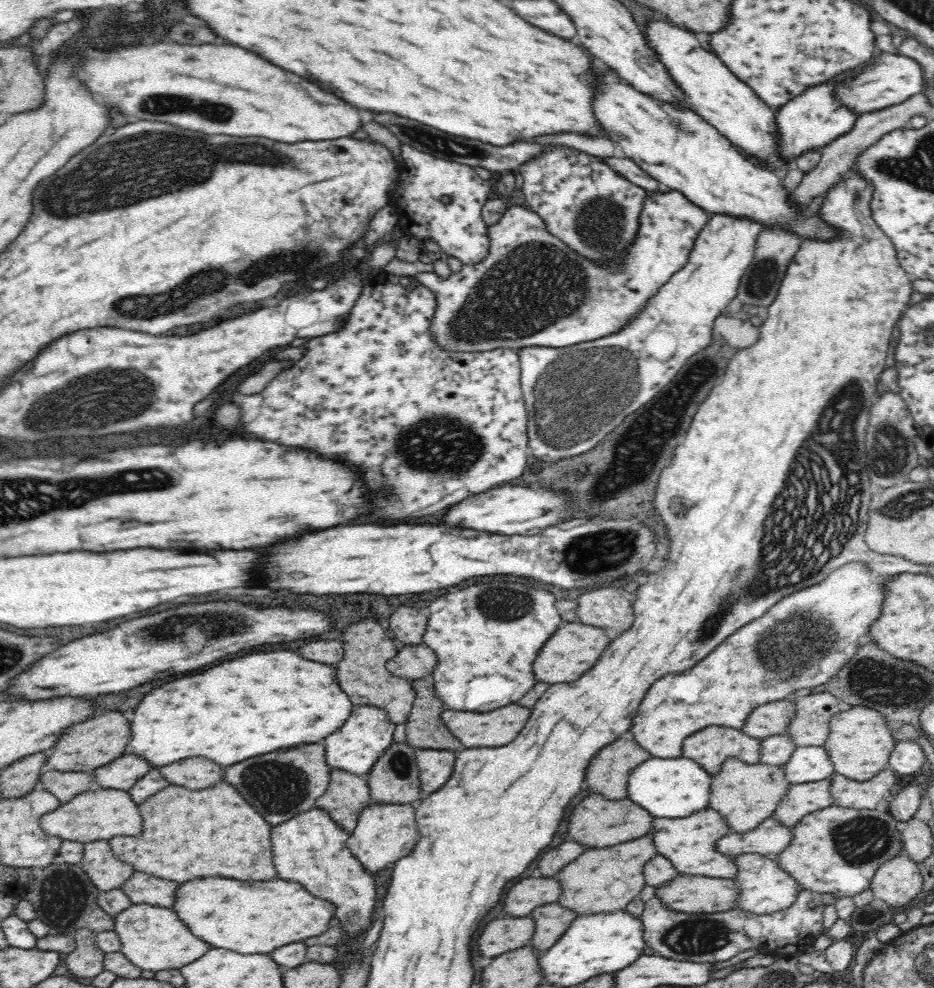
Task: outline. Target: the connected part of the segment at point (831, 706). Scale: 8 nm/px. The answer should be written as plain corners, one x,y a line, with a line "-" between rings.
811,693
796,698
796,718
787,728
787,734
797,744
823,746
830,734
830,722
841,709
838,698
830,693

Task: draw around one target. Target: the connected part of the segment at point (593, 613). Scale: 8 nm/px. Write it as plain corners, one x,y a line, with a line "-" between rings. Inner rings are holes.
604,586
591,590
585,590
577,598
577,621
590,626
600,627
601,629
614,630
618,634
627,631
634,622
633,604
628,598
622,595
621,591
614,589
612,586

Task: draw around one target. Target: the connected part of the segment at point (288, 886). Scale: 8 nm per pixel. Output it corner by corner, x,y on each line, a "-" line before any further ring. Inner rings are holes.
198,878
182,884
178,888
178,898
174,904
174,910
182,918
184,924
202,938
204,942
212,944
214,948
228,948
240,954
268,954
280,946
286,946
290,942
300,942
312,936
320,936
330,928
330,920
334,918
336,908
330,904
326,908
326,900
320,900
304,886
296,882
284,882
284,880
272,880
272,882
242,882
242,880
230,880
230,878

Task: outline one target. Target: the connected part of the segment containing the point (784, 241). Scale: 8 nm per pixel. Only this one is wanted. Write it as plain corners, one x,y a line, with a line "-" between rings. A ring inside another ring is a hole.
763,230
758,236
755,244
754,258
742,275
740,286
738,291
738,300
743,302
747,306
755,305
770,307
772,302
776,300
776,294
778,294
778,286
780,282
784,280
784,274
786,269
794,256
796,256
797,250
800,248
801,242
794,234
789,232
783,232
783,230

